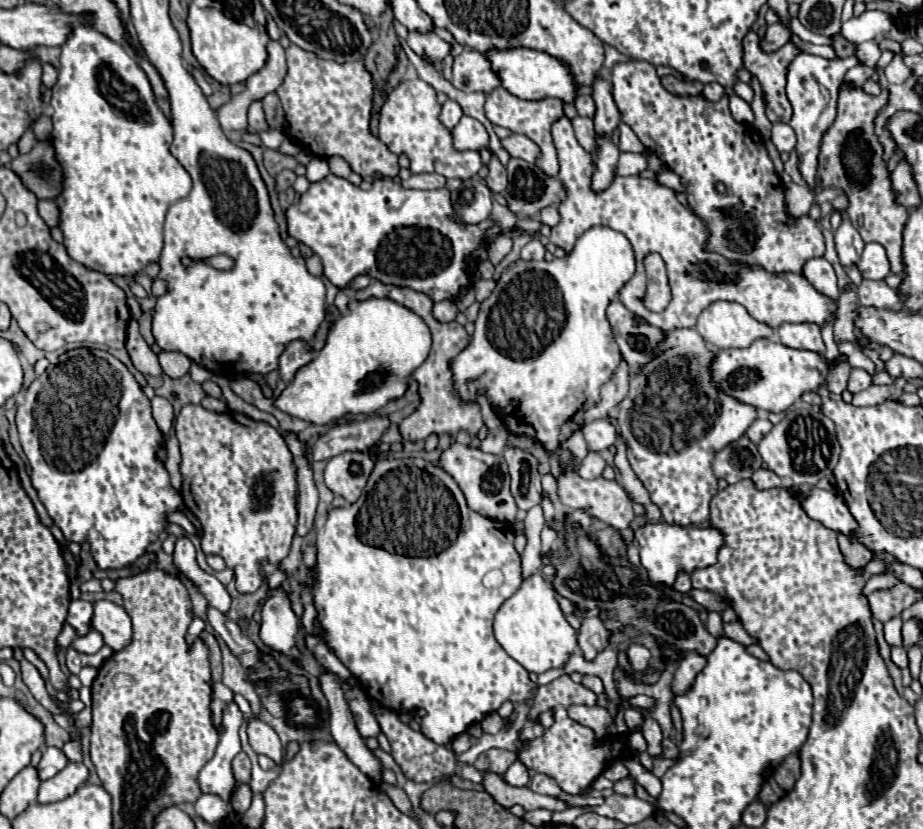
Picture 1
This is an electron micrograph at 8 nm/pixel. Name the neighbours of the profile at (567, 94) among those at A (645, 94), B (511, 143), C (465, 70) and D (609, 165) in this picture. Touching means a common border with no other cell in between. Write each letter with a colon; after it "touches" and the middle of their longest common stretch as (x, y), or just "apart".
A: apart
B: apart
C: touches (493, 68)
D: apart

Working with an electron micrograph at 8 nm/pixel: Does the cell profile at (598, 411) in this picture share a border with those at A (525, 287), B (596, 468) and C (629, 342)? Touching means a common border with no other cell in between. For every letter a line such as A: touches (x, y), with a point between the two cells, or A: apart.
A: touches (598, 393)
B: apart
C: touches (626, 362)

